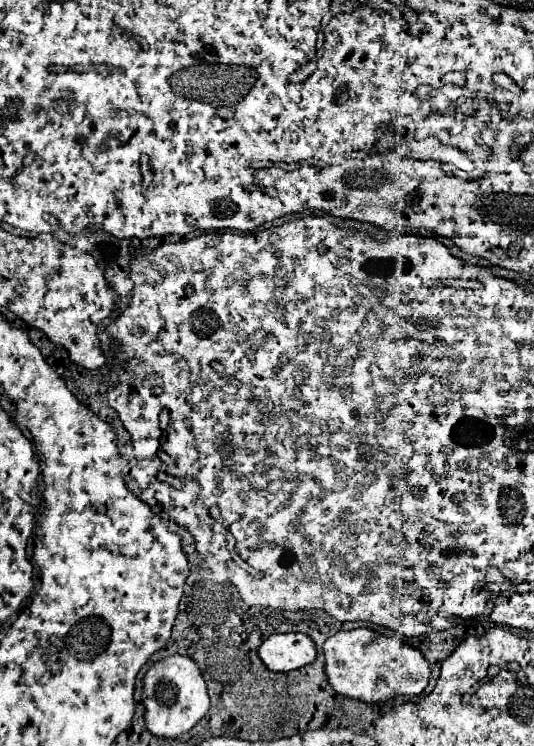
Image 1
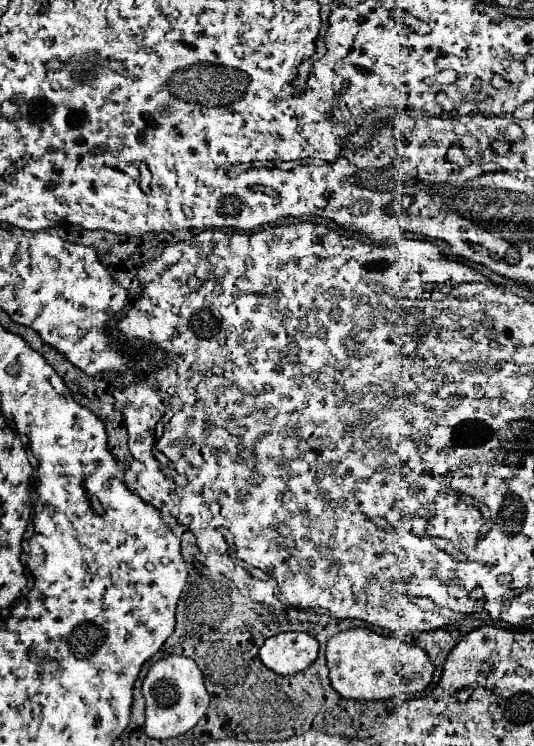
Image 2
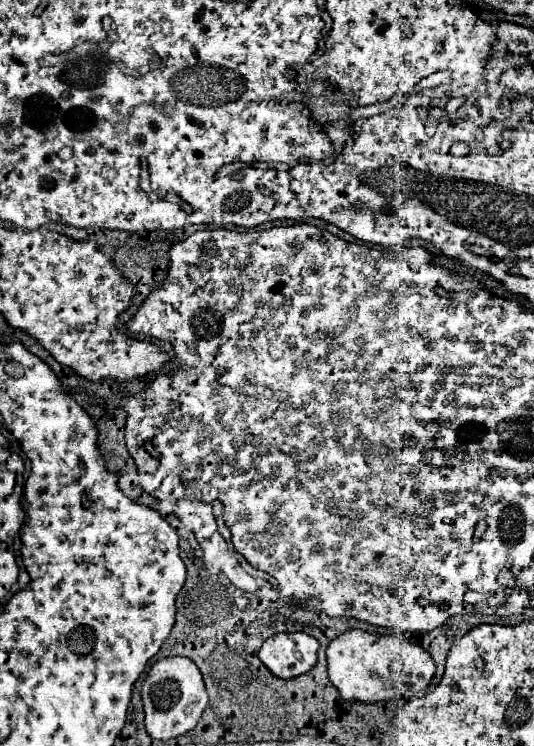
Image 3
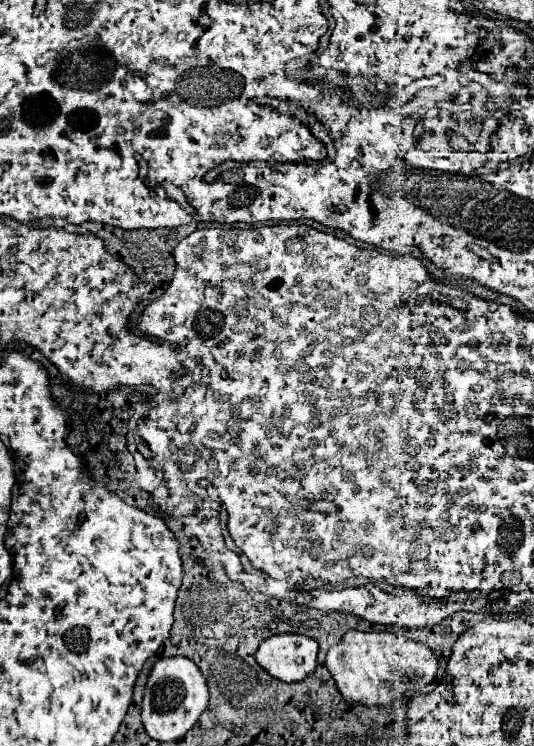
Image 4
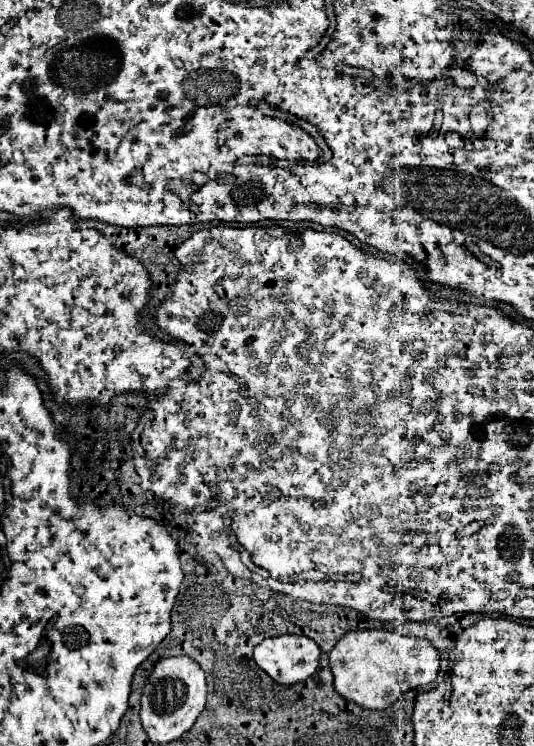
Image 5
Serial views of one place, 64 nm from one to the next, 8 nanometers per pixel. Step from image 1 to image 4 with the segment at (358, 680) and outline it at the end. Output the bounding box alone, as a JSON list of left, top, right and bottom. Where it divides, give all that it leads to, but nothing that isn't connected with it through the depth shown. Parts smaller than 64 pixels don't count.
[326,630,438,706]

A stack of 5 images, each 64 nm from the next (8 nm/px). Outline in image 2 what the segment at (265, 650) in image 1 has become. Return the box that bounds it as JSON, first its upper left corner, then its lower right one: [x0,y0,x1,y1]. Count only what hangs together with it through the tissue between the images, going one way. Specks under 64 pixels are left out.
[258,632,318,676]

